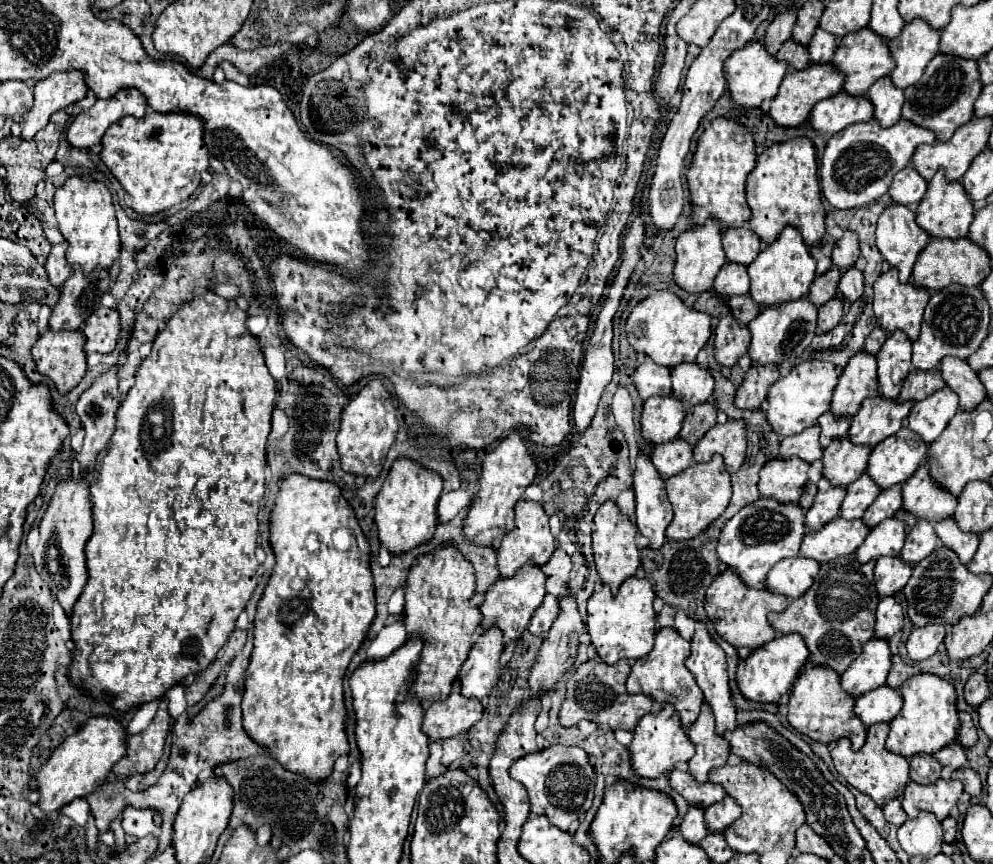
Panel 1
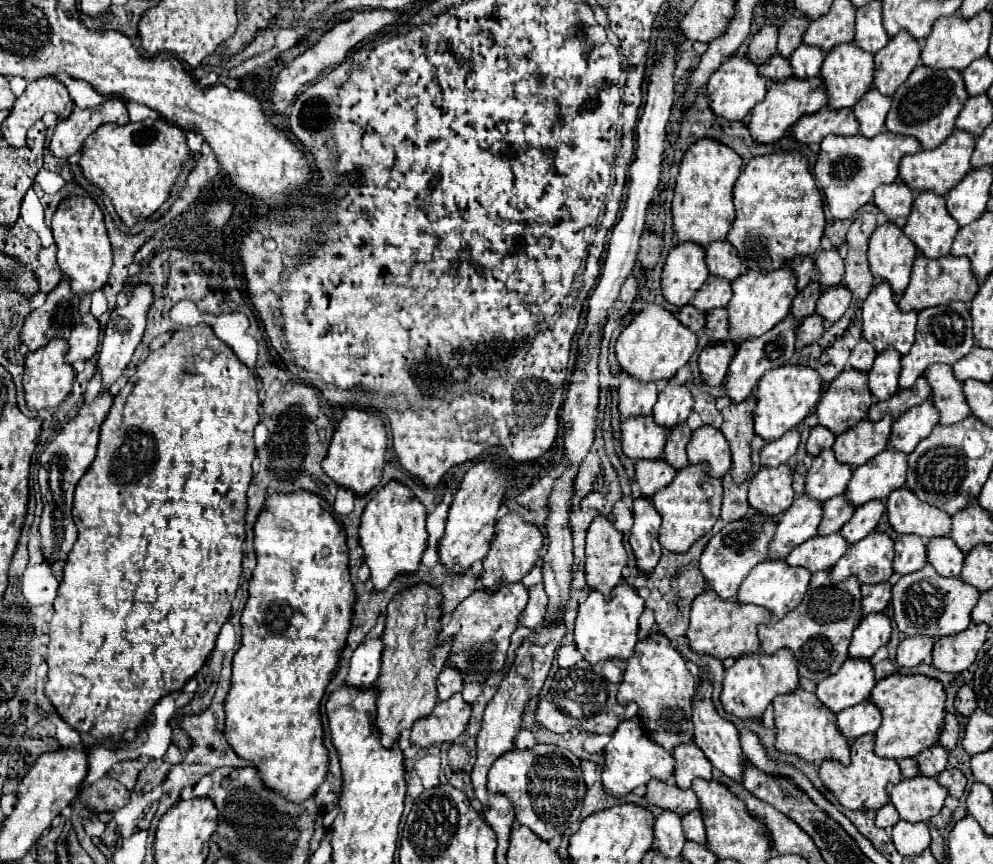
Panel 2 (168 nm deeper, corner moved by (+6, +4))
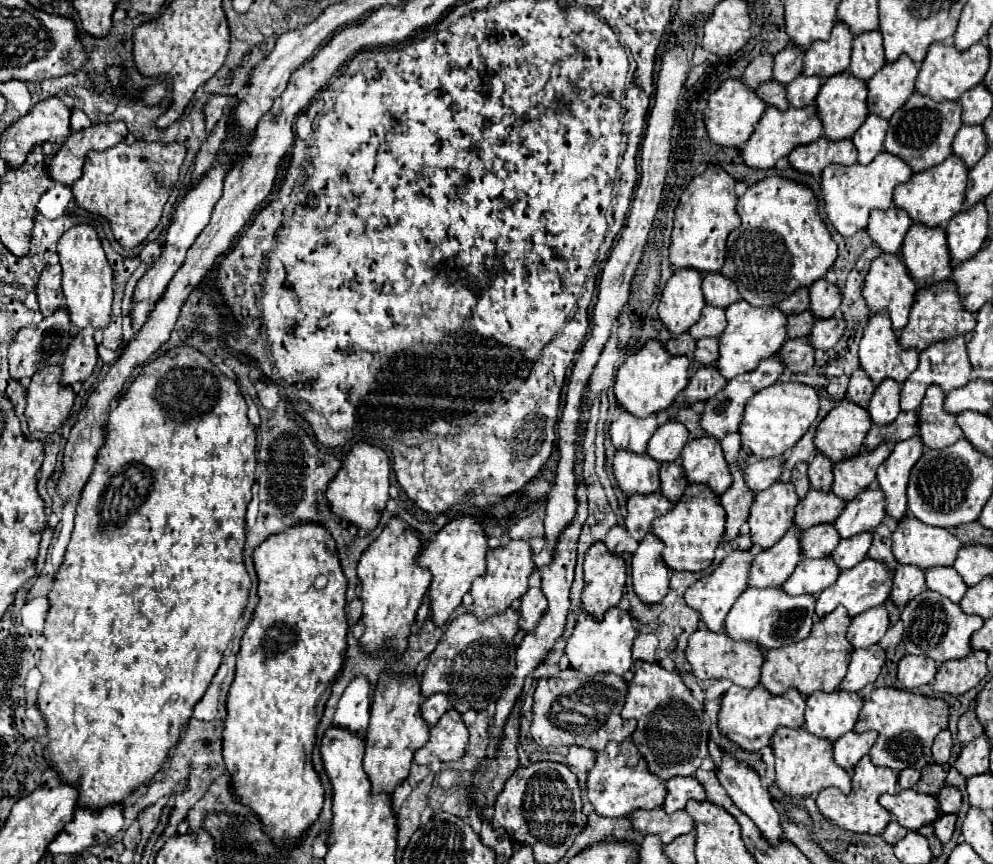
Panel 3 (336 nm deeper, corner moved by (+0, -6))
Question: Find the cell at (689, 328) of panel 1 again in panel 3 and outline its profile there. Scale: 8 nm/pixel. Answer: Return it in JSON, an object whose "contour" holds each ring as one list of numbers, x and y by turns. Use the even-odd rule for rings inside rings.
{"contour":[[652,339,638,353,626,357,626,361,618,367,614,383,616,403,626,413,638,419,658,413,672,405,674,397,688,385,688,367,690,367,688,357,672,357,656,339]]}

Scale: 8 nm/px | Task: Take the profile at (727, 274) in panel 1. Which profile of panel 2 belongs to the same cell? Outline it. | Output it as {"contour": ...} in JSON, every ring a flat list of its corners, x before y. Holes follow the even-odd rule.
{"contour":[[708,277,692,299,692,305,700,311,710,311,714,307,726,307,732,297,732,283,720,281,720,277]]}

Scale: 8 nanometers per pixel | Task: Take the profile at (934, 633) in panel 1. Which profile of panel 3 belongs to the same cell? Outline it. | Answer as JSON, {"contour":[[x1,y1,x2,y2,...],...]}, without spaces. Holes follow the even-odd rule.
{"contour":[[904,655,898,663,898,681,906,689,914,689,934,681,936,663,932,659,922,659,918,655]]}

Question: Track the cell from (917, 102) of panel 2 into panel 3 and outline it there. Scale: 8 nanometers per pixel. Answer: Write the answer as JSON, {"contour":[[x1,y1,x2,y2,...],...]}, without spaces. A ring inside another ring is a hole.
{"contour":[[912,95,902,109,898,109,888,121,888,135,884,139,884,151,890,155,898,155,914,173,926,171,942,163,950,157,952,141,962,121,962,107,958,103,934,103,924,95]]}

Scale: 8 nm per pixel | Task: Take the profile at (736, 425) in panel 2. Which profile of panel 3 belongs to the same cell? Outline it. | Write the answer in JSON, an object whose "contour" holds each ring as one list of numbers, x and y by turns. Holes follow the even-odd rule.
{"contour":[[740,467,732,469,732,477,734,477,732,487,720,497,720,505,726,511,724,541,732,541,740,535,740,529,748,519,748,509,750,509,752,499,754,499,754,493,750,493,750,489,746,487,746,483,742,479]]}

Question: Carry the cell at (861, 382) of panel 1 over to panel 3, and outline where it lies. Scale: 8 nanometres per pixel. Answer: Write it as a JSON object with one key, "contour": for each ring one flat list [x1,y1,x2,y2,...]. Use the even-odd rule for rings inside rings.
{"contour":[[844,399,820,421,814,445,832,463,840,463,862,451,862,441,870,427,868,411]]}

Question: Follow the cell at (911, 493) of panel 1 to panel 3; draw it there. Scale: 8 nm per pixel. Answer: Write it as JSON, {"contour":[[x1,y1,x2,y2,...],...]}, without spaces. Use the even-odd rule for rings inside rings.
{"contour":[[904,517,898,523,896,531,892,533,892,553,894,553,896,561,902,565,916,565,922,571,926,571,930,567,950,567,956,561,960,547,962,547,960,541,948,529,930,527,918,519,910,519,910,517]]}

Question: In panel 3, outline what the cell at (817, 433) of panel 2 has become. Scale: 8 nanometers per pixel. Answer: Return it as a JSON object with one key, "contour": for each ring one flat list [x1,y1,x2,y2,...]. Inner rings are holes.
{"contour":[[818,453,814,457,814,461,808,465,808,477,810,477,810,485,812,489,820,489,820,491,830,491,832,487,832,461,828,457,822,457,822,453]]}

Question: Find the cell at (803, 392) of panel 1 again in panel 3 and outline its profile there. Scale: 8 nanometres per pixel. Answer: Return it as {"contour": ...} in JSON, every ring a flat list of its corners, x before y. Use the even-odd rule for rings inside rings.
{"contour":[[778,381,766,389,758,391,758,395,754,395,746,401,744,415,742,415,742,421,738,427,742,447,758,459,782,457,808,431,808,427,812,425,812,421,818,415,818,407,820,407,820,403,818,403,816,391,802,383]]}

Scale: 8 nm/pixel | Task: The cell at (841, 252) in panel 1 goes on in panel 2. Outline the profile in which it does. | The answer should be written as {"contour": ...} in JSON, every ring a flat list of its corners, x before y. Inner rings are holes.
{"contour":[[832,247,828,251,820,251,814,257,816,269,820,271,820,283,824,287,840,285,844,277,844,259,840,257,840,247]]}

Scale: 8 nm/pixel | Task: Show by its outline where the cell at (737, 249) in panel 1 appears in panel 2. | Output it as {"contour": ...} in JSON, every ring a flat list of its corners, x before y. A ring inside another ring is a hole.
{"contour":[[716,241,716,243,708,245,706,265,712,275,724,277,728,281,734,281,740,273,746,271,736,249,732,249,732,245,728,245,728,241]]}

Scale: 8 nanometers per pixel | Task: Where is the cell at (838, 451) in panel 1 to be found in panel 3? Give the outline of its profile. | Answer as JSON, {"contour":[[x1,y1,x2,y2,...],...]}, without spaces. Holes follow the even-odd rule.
{"contour":[[810,489,808,495,796,505,796,517,794,525,802,531,820,525,820,523,834,523,840,511,844,509,844,501,834,497,834,493,824,493]]}

